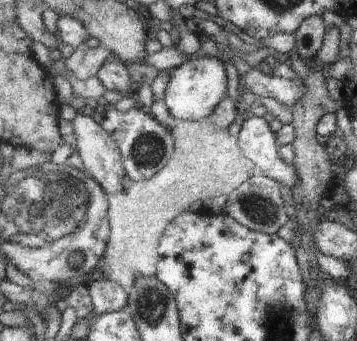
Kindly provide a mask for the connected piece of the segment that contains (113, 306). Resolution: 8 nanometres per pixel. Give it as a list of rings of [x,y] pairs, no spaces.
[[[99,277],[98,280],[90,280],[88,288],[97,315],[122,311],[128,306],[128,294],[113,280]]]

